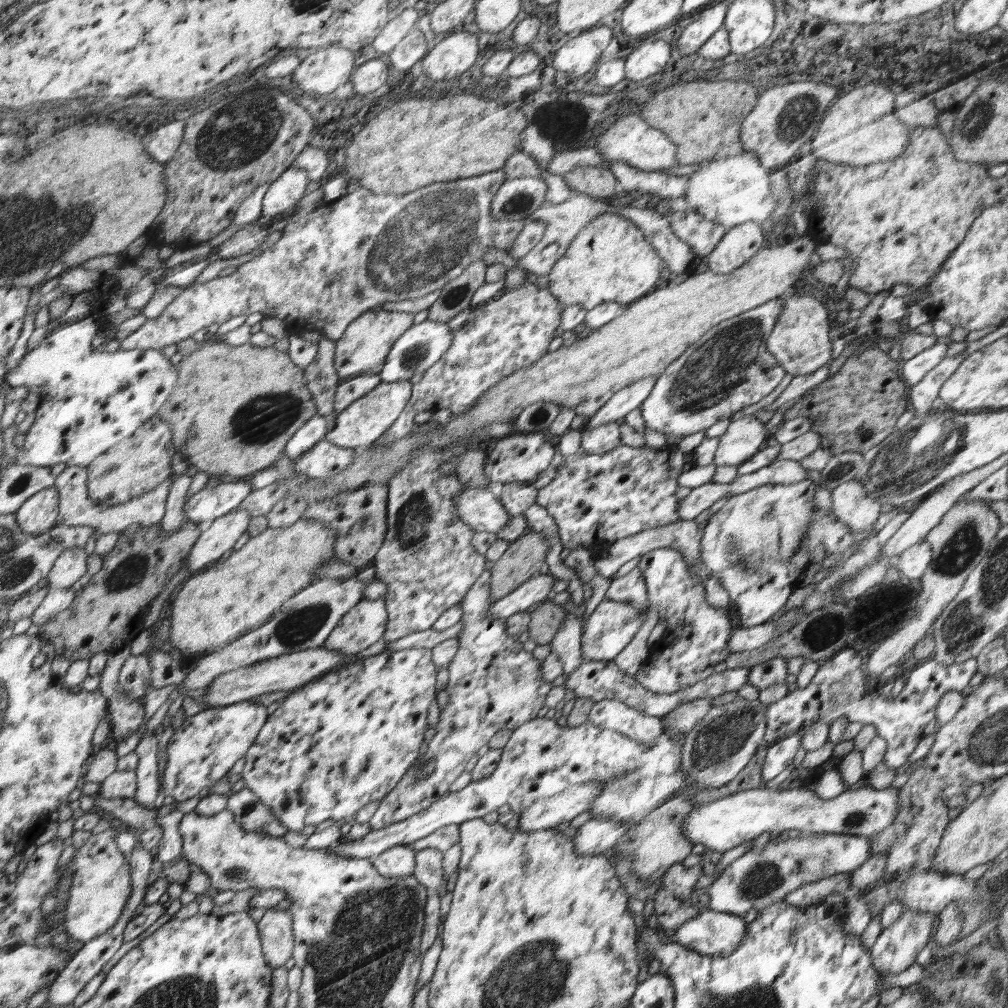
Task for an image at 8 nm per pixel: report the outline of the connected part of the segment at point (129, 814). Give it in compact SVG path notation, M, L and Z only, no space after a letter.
M100 794L96 795L94 802L95 811L102 809L109 812L116 818L118 824L130 826L131 830L148 830L158 825L156 818L158 818L159 814L157 810L140 806L135 798L114 798L114 800L108 800L108 798L104 798L104 795Z

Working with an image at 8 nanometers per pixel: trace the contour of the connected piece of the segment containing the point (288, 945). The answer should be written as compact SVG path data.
M266 907L266 913L257 923L257 929L260 932L264 960L268 966L278 968L292 959L295 942L292 917L288 911Z

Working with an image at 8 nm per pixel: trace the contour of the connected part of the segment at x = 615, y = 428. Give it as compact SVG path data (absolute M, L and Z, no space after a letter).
M614 421L608 424L602 424L598 428L588 430L586 427L581 430L582 444L581 450L586 454L604 454L622 444L622 435L620 435L621 422Z

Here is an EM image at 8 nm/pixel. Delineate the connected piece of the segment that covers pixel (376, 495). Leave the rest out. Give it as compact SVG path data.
M380 483L368 484L308 506L302 518L311 522L320 520L328 529L335 530L338 534L335 557L359 572L370 564L374 565L376 553L386 540L386 500L390 500L390 488Z

